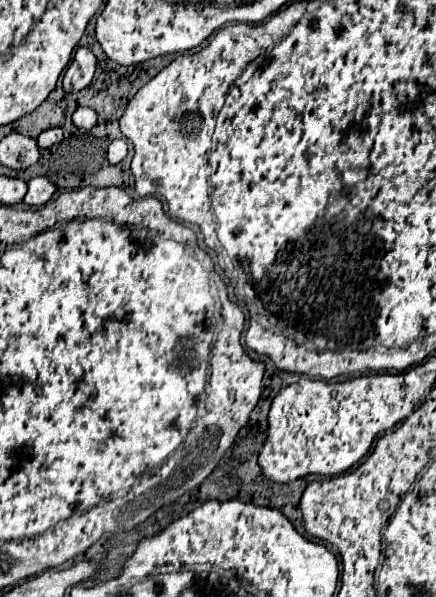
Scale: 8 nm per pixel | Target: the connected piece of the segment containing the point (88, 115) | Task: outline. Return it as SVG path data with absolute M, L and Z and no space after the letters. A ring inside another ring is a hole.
M78 108L74 114L72 114L72 122L76 128L84 128L84 130L90 130L96 126L96 112L92 108Z

